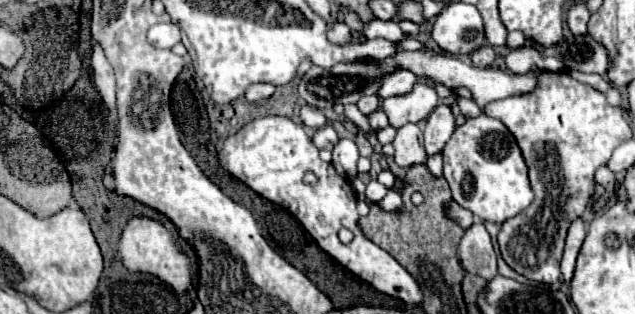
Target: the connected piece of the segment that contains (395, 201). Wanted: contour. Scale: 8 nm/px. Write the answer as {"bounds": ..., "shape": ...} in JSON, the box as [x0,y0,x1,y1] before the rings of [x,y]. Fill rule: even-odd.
{"bounds":[374,190,402,214],"shape":[[[388,190],[388,194],[380,202],[374,202],[374,204],[378,204],[382,210],[392,212],[392,214],[400,214],[402,212],[402,196],[396,190]]]}

